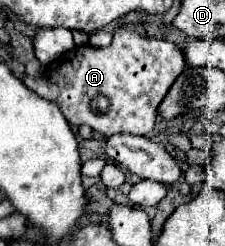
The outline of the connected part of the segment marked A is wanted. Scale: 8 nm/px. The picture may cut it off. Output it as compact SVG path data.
M115 29L111 45L107 45L103 49L97 49L91 45L73 47L71 51L67 51L65 55L61 55L59 59L49 63L45 67L43 75L39 75L39 77L25 75L23 83L31 91L35 91L51 101L57 101L65 119L75 127L89 125L93 131L99 131L105 137L111 137L117 133L147 135L155 125L159 103L167 95L173 81L181 75L183 67L185 67L185 57L175 43L171 43L167 39L149 39L149 37L143 37L129 29Z

